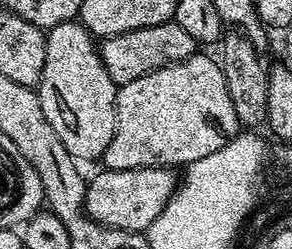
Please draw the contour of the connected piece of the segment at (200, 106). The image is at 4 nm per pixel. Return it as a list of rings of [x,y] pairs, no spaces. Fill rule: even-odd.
[[[196,53],[184,61],[156,69],[144,77],[136,77],[136,81],[119,86],[116,129],[112,145],[108,145],[101,158],[105,170],[137,167],[182,169],[192,161],[200,161],[200,157],[208,157],[208,153],[216,153],[216,149],[224,149],[224,145],[228,145],[228,141],[240,133],[236,109],[232,109],[232,97],[228,97],[222,64],[217,58],[209,59],[202,54]]]

